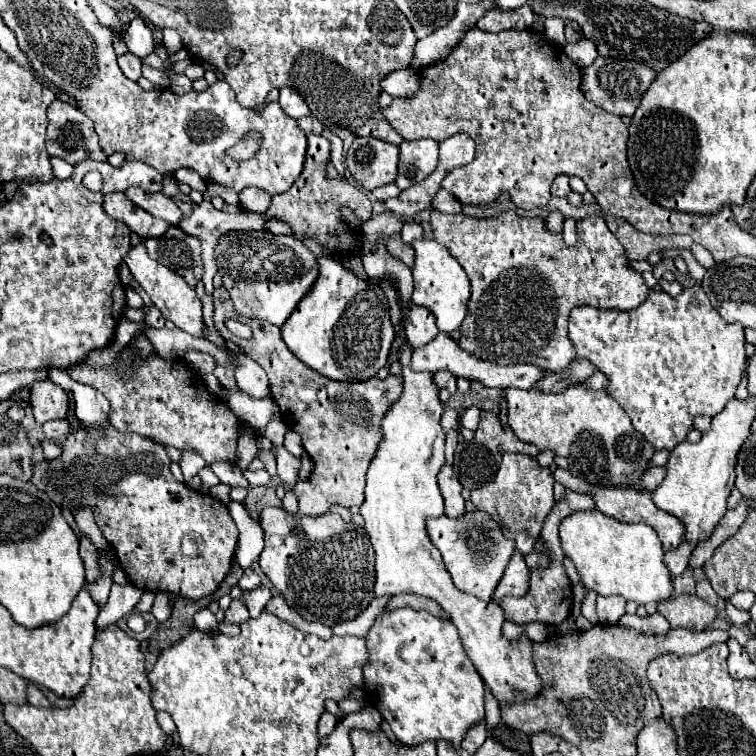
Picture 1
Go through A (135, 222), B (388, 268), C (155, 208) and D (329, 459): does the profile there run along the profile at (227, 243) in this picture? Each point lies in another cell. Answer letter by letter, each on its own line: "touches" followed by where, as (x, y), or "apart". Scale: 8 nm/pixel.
A: apart
B: apart
C: apart
D: touches (244, 315)

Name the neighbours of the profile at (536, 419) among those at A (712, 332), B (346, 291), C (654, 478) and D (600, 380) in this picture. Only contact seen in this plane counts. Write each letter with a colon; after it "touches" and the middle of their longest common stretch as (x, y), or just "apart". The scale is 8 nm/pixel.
A: touches (630, 420)
B: apart
C: touches (642, 479)
D: touches (591, 388)

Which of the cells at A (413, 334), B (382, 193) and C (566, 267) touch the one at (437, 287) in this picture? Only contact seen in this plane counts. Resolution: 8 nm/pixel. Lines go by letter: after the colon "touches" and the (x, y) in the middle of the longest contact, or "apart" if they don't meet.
A: touches (431, 313)
B: apart
C: touches (465, 273)

